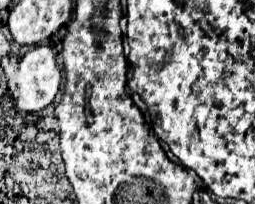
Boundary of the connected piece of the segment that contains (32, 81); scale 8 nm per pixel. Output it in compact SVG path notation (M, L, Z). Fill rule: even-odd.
M38 44L28 50L18 66L18 108L40 112L52 104L60 88L60 68L52 46Z

